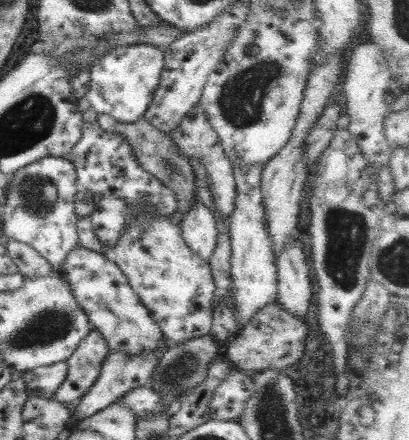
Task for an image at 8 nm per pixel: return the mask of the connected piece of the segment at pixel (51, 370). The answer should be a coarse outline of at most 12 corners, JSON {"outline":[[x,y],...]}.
{"outline":[[64,361],[26,371],[29,397],[52,399],[67,378]]}

